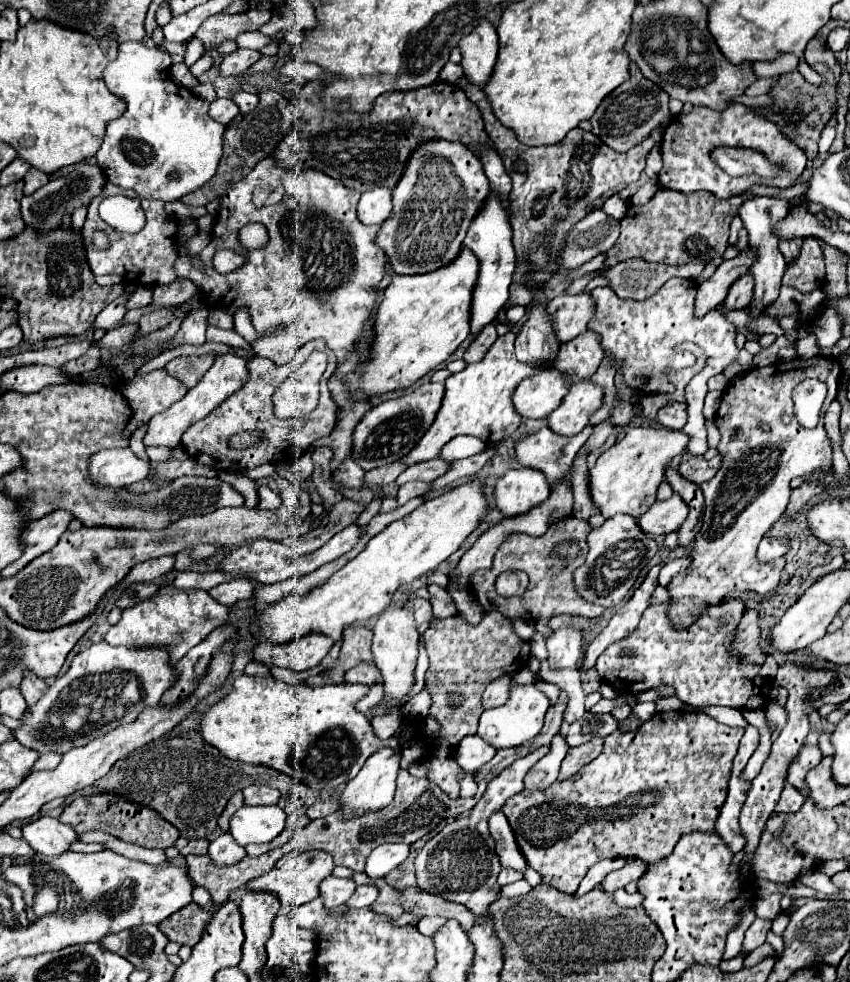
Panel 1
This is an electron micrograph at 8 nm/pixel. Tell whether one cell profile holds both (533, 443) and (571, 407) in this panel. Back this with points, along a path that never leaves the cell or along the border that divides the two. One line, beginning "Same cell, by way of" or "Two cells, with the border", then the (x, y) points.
Two cells, with the border (547, 427), (552, 432), (555, 432), (555, 435), (572, 437), (580, 434), (589, 425)

